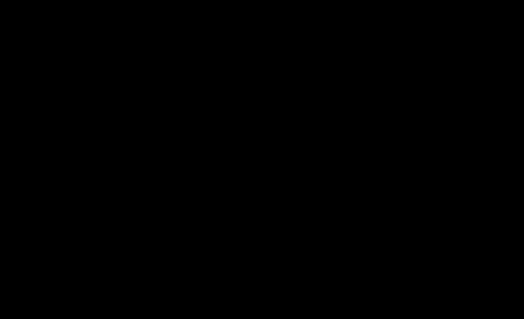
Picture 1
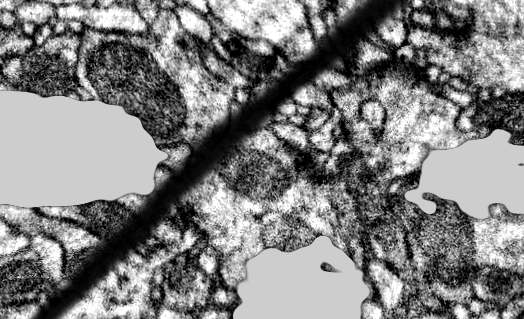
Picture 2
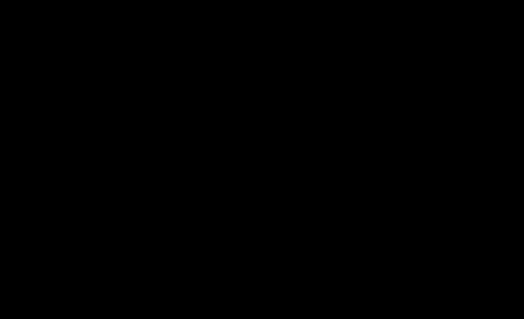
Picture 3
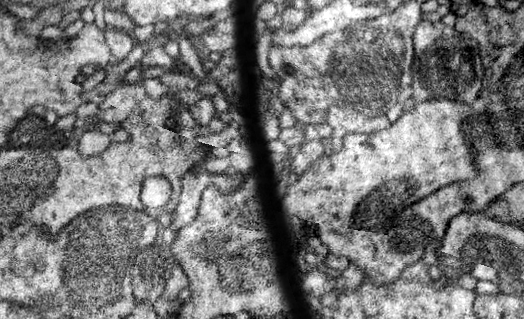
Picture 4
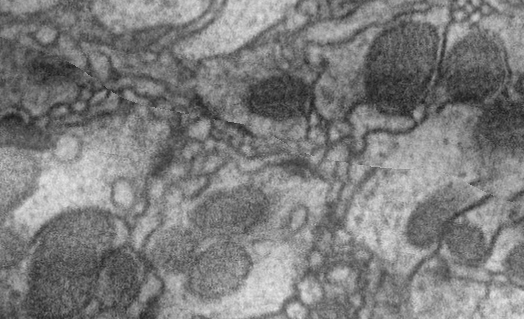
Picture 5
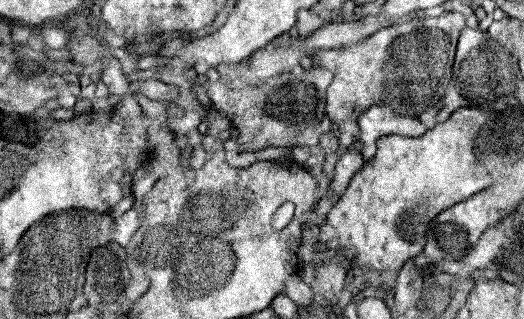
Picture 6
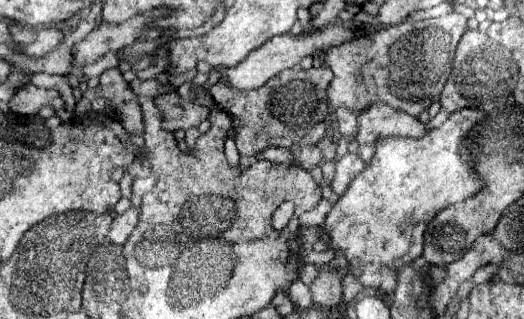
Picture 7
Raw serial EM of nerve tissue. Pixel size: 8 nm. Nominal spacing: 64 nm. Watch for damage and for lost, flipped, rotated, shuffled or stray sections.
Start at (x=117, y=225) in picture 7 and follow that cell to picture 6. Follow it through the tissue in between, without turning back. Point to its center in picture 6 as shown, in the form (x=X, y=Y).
(x=130, y=222)

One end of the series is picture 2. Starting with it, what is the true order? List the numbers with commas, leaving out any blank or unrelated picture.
2, 4, 5, 6, 7

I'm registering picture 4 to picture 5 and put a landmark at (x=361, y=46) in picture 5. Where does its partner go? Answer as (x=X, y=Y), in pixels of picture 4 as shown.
(x=322, y=51)

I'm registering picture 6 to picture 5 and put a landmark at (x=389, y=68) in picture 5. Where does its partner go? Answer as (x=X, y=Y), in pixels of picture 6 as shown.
(x=402, y=72)

